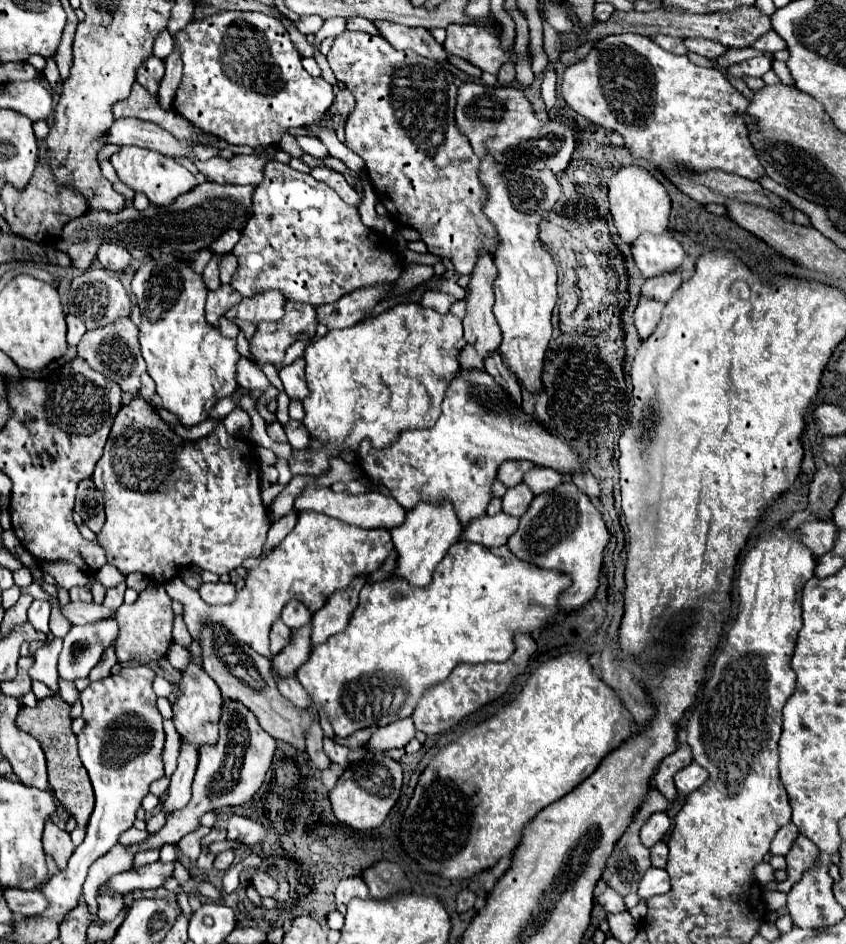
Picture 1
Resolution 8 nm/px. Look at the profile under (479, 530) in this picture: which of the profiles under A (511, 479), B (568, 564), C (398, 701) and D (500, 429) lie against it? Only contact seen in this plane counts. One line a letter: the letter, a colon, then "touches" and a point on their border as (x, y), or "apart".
A: apart
B: touches (515, 531)
C: touches (482, 544)
D: touches (473, 518)

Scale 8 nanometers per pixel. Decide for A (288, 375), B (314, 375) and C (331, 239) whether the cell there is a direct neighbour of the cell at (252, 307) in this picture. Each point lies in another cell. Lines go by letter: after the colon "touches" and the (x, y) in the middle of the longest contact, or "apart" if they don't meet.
A: apart
B: apart
C: touches (268, 290)

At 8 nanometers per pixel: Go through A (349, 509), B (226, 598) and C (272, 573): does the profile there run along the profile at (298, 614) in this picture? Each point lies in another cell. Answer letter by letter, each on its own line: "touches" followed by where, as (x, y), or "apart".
A: apart
B: apart
C: touches (297, 600)

